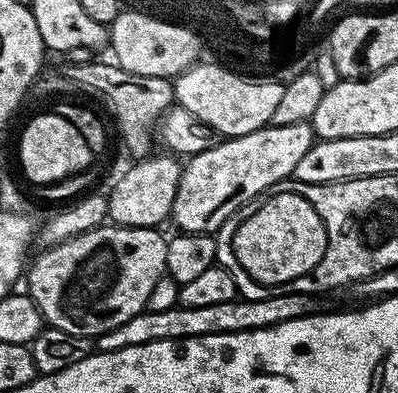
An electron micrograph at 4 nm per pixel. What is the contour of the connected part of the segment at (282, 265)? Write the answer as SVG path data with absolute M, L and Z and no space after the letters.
M285 188L273 192L263 202L257 201L257 216L239 230L237 254L247 270L253 272L247 274L253 276L253 284L257 280L287 280L287 294L307 294L307 282L313 282L327 236L329 226L317 204L305 192Z

